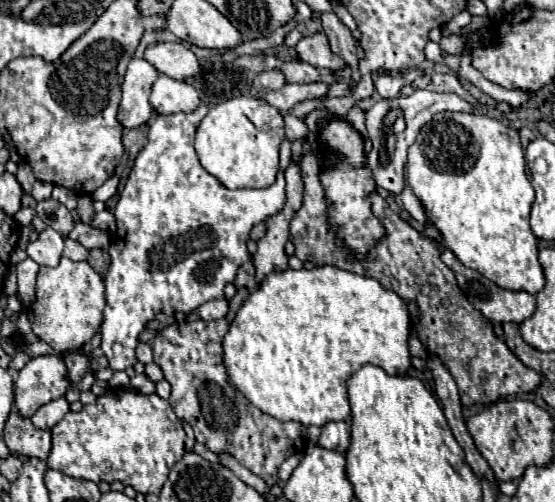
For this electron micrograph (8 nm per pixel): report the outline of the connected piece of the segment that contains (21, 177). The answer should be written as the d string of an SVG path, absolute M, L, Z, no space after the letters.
M20 163L18 165L18 171L16 171L16 177L18 177L18 181L20 181L20 185L24 187L24 191L26 193L30 193L32 191L32 185L34 185L34 175L32 175L32 169L30 169L30 165L28 163Z

